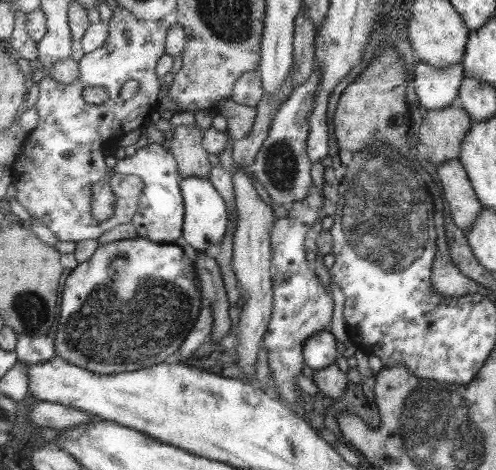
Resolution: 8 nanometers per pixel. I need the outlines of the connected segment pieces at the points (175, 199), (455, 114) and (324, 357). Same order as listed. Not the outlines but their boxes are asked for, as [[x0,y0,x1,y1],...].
[[112,144,184,243],[418,104,472,166],[303,328,337,371]]

